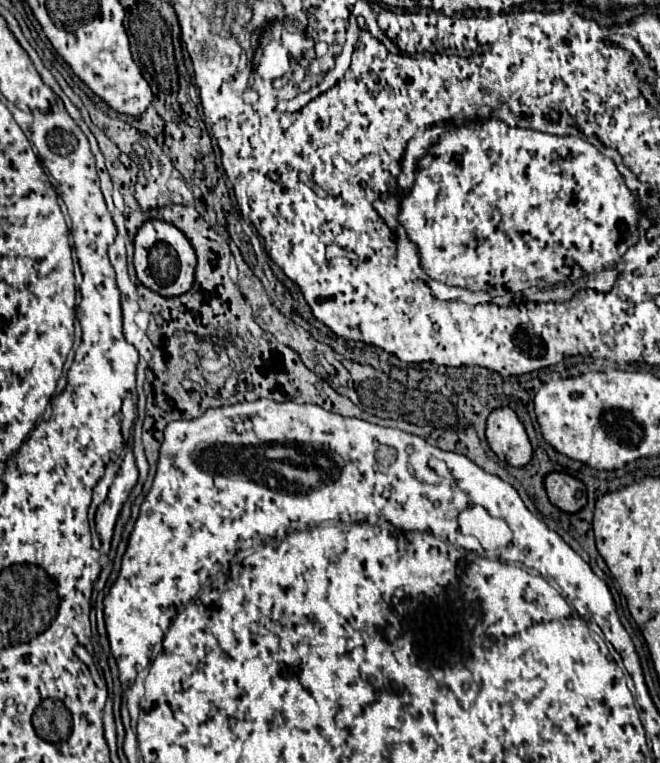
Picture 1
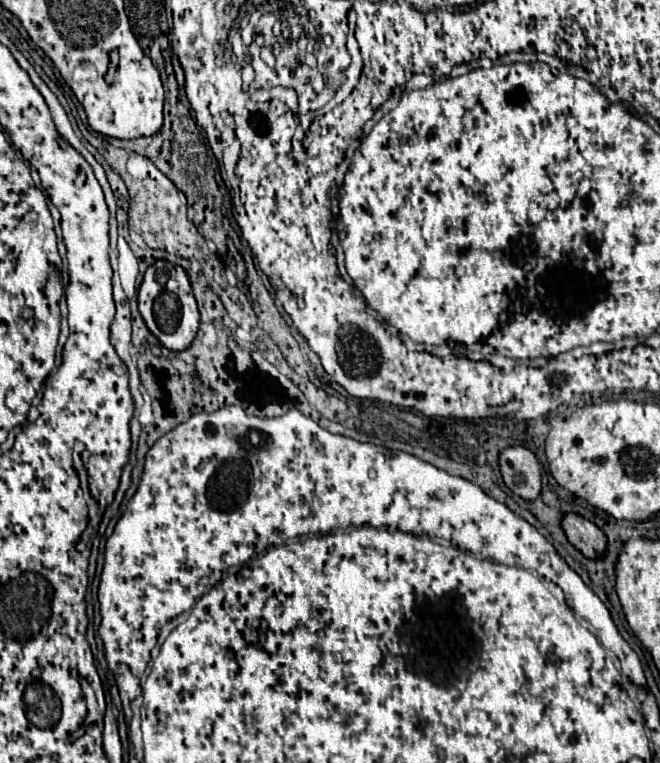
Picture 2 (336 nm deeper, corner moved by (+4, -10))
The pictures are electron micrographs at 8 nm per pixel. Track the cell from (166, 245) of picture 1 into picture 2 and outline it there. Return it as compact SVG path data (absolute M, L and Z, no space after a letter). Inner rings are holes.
M159 260L155 266L147 268L143 284L139 288L139 312L151 334L157 336L159 342L173 352L187 350L199 330L199 310L189 278L181 266L165 260Z

